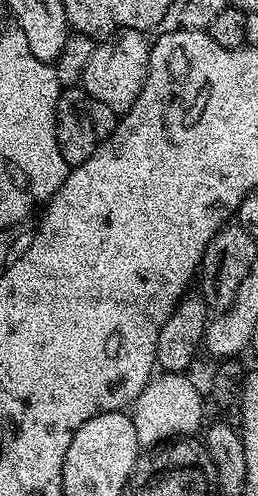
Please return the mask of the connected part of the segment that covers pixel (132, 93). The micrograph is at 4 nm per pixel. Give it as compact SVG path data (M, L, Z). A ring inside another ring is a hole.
M119 30L98 41L80 80L80 85L89 93L90 99L100 100L102 104L115 108L119 116L129 110L131 104L139 100L139 92L143 92L143 84L147 80L150 45L150 39L139 30Z

